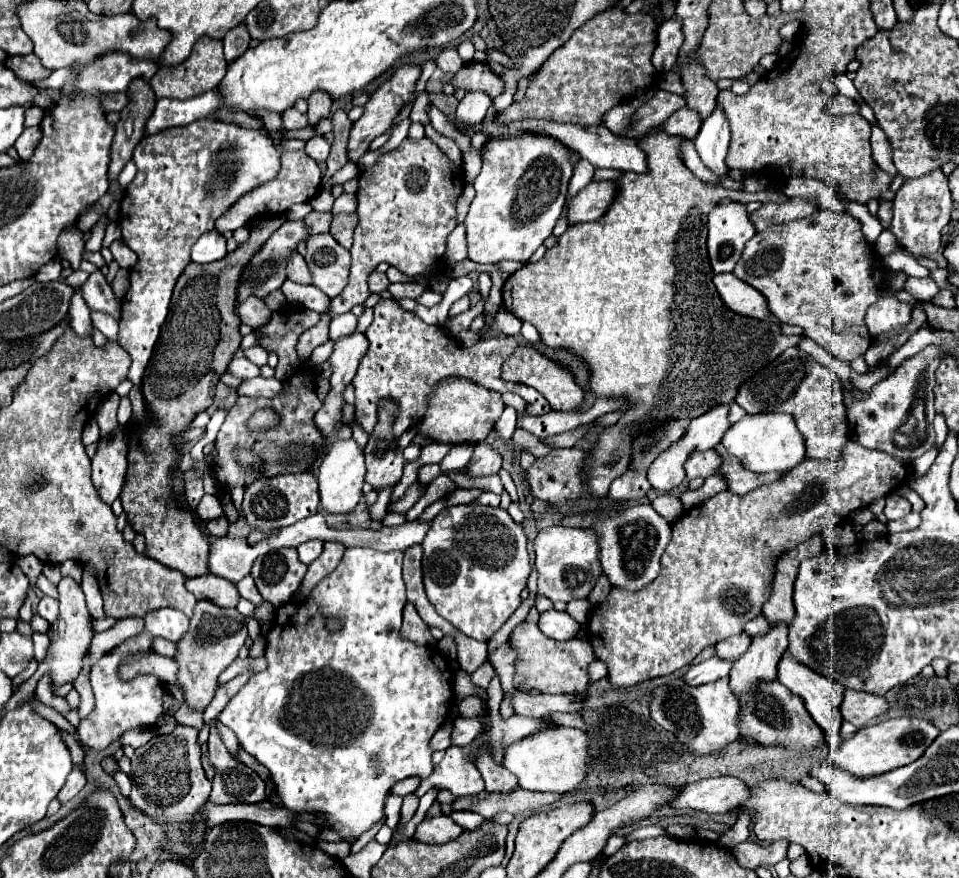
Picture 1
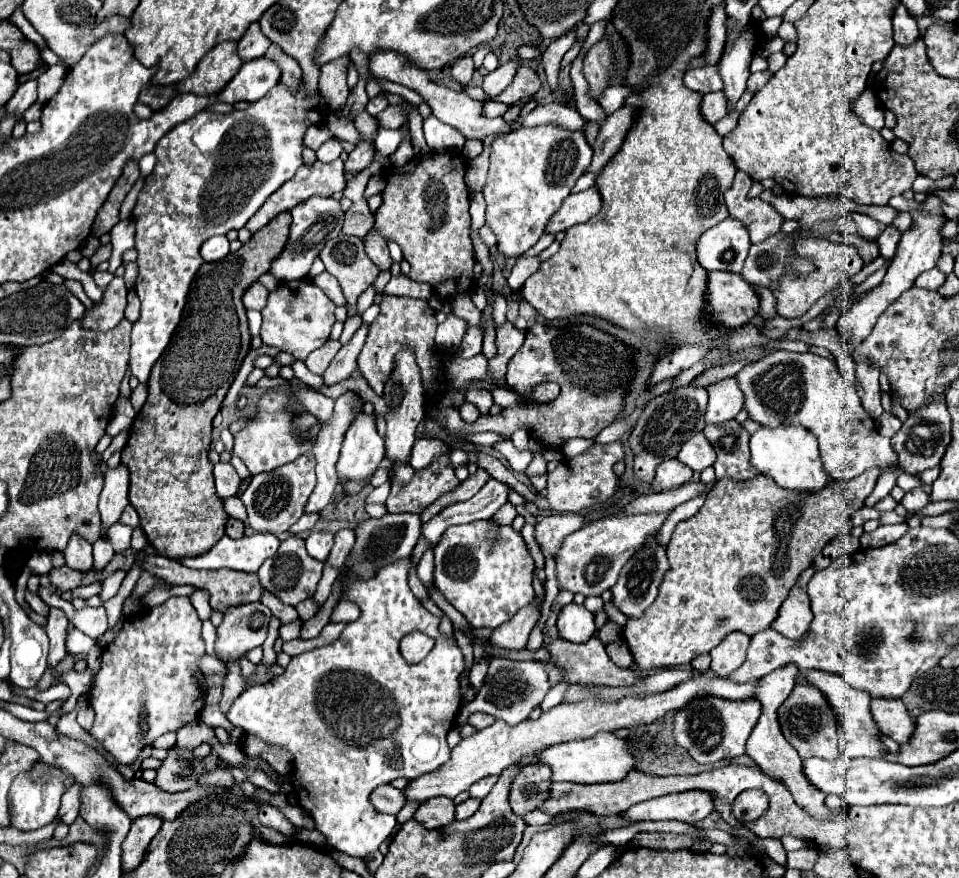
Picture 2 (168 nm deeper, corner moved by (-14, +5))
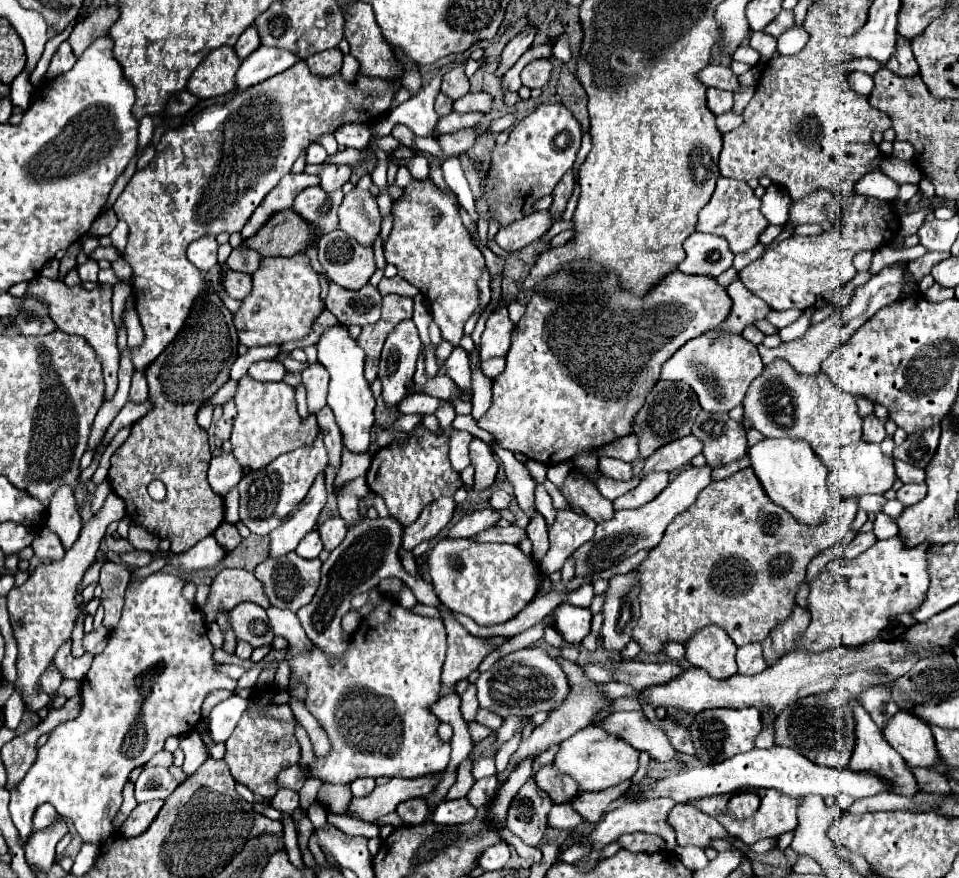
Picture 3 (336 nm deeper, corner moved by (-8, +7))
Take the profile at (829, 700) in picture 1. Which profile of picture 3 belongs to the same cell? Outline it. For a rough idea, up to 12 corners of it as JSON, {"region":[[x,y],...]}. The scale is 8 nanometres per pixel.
{"region":[[858,702],[850,768],[878,772],[912,796],[908,764]]}

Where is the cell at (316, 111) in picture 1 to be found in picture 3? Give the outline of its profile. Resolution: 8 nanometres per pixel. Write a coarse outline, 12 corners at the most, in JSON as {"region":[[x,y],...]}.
{"region":[[338,48],[308,56],[312,74],[330,78],[342,68]]}

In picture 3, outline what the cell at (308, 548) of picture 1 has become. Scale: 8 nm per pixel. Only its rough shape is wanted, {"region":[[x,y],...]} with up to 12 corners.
{"region":[[308,532],[300,540],[296,554],[318,558],[322,546],[320,534]]}

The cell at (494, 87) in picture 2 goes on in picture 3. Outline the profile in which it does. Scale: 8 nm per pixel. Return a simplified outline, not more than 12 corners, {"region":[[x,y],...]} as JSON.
{"region":[[526,26],[512,42],[506,44],[496,68],[504,74],[532,46],[536,30]]}

